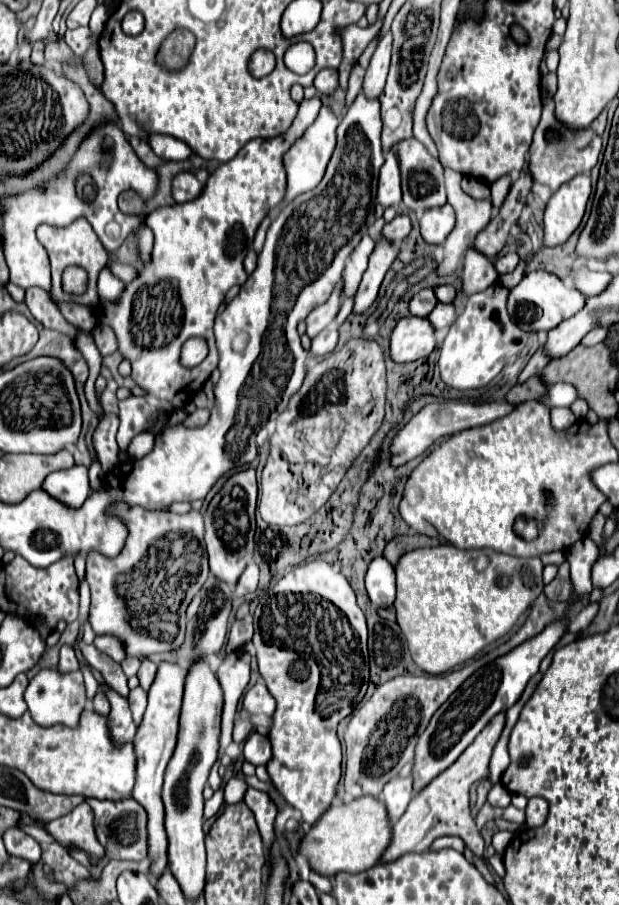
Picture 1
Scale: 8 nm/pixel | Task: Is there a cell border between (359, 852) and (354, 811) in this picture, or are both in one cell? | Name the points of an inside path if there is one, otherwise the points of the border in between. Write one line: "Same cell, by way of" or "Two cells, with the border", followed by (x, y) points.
Same cell, by way of (354, 832)

